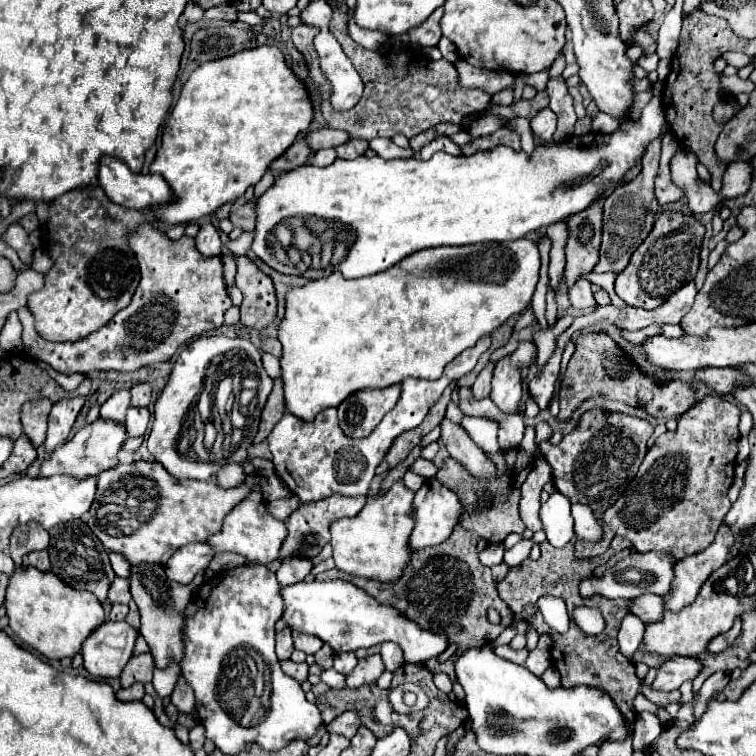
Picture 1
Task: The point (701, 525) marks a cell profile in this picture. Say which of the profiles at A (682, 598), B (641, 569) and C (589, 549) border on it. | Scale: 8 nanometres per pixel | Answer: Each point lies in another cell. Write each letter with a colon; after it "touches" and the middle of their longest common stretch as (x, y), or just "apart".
A: touches (706, 547)
B: touches (658, 550)
C: touches (611, 530)

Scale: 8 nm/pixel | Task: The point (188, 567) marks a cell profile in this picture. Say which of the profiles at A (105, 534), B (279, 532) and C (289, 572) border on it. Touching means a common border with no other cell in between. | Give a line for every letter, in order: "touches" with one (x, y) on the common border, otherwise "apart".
A: touches (182, 547)
B: touches (212, 546)
C: apart

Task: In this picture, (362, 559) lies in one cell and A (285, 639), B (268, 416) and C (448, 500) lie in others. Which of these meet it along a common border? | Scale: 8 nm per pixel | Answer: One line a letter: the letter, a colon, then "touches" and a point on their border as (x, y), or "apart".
A: apart
B: apart
C: touches (414, 523)

